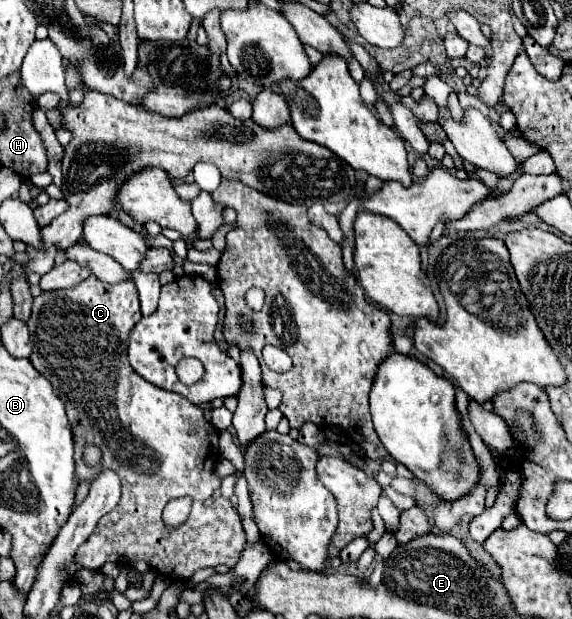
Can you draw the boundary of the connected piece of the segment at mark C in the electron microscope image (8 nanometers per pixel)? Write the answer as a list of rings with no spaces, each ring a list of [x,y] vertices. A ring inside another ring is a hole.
[[[91,275],[75,287],[61,291],[45,291],[35,297],[31,317],[27,321],[33,345],[29,361],[43,377],[49,379],[55,395],[61,397],[61,401],[65,403],[73,431],[75,459],[81,459],[85,443],[95,443],[103,451],[103,463],[99,469],[87,469],[83,461],[75,467],[75,483],[93,483],[101,469],[111,469],[119,475],[123,487],[121,503],[111,513],[99,519],[95,533],[91,533],[91,537],[79,547],[75,561],[79,561],[85,569],[97,571],[105,563],[129,565],[137,559],[143,559],[161,575],[169,579],[187,581],[197,569],[217,567],[223,563],[235,565],[245,545],[245,533],[239,515],[229,499],[217,495],[213,505],[205,505],[205,499],[217,493],[221,481],[213,475],[213,467],[205,467],[207,459],[219,443],[219,433],[203,417],[203,409],[189,403],[185,397],[179,397],[177,393],[167,393],[151,385],[149,381],[143,381],[143,377],[139,377],[139,373],[135,373],[127,361],[127,335],[139,319],[141,309],[137,289],[131,281],[111,285],[97,281]],[[185,495],[193,499],[191,515],[177,531],[171,531],[165,527],[161,511],[171,499]]]

